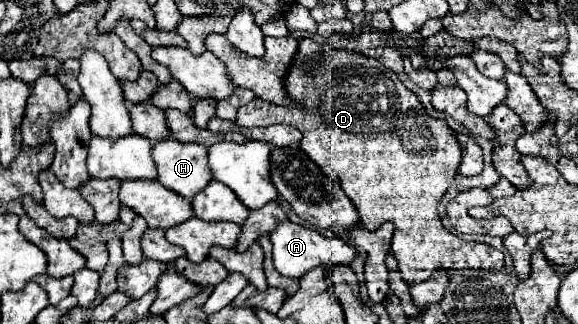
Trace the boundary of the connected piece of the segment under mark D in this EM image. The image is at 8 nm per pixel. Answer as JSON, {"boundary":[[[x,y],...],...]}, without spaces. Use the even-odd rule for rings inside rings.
{"boundary":[[[306,37],[298,43],[298,51],[284,77],[284,89],[294,105],[272,105],[256,97],[248,105],[238,107],[236,123],[242,127],[288,123],[300,129],[304,153],[324,173],[327,174],[328,165],[340,177],[342,191],[358,209],[360,221],[366,229],[378,229],[380,223],[394,221],[392,253],[406,283],[424,281],[436,269],[500,269],[504,265],[504,255],[498,249],[478,241],[464,241],[442,227],[436,205],[454,183],[460,165],[460,147],[446,121],[430,117],[420,99],[398,79],[396,73],[358,51],[334,49]]]}

